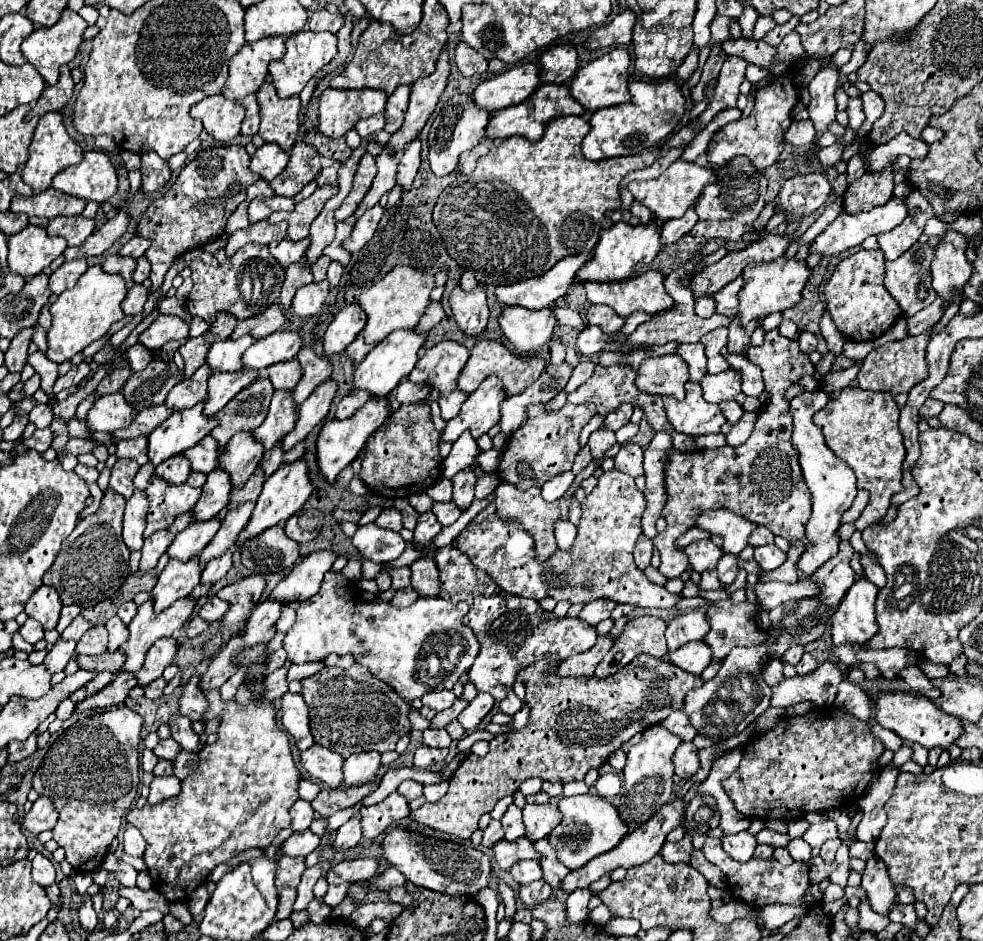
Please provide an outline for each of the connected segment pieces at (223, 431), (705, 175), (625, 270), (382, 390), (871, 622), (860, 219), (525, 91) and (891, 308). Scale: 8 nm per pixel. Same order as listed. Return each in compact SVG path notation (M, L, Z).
M261 378L253 382L253 386L247 386L241 394L237 394L237 398L233 398L223 410L219 410L215 414L219 426L211 432L219 446L225 448L225 444L235 432L255 430L265 420L271 396L273 386L269 378Z
M675 160L659 178L655 180L645 180L645 182L631 182L629 190L637 202L643 202L657 220L665 222L671 218L681 218L685 210L697 202L697 198L703 192L705 184L715 182L715 172L709 166L699 166L695 162L685 162L685 160Z
M625 222L613 224L609 230L601 232L601 238L595 246L593 258L579 270L577 280L587 282L587 280L625 280L631 278L639 268L651 264L651 260L657 256L661 250L661 226L657 222L651 222L649 226L629 226Z
M397 330L397 332L389 334L357 366L355 388L369 390L371 396L387 396L399 384L399 380L405 378L415 368L415 364L419 360L419 350L423 348L425 338L427 338L427 334L417 334L415 330Z
M857 580L837 606L837 612L831 618L831 636L833 644L859 644L865 646L877 632L875 622L875 598L877 586L869 580Z
M891 196L887 204L883 206L875 206L873 210L869 212L859 212L859 214L847 214L845 210L815 238L815 242L811 244L811 252L813 254L821 254L821 256L837 256L839 252L843 250L849 250L853 246L859 246L865 238L873 236L873 234L879 234L879 232L885 232L885 230L891 230L895 226L899 226L905 216L907 216L907 204L905 204L905 198L897 198L897 196Z
M533 62L505 70L503 74L481 82L471 94L477 106L491 112L525 102L541 84L539 66Z
M859 250L857 254L839 262L829 284L825 286L827 312L831 314L837 330L849 340L875 340L885 330L889 330L903 314L899 304L883 286L883 264L885 256L881 254L881 250Z

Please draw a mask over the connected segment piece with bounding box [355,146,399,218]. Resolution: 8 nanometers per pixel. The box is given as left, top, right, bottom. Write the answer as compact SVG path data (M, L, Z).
M385 146L385 150L377 156L377 176L373 180L373 186L367 192L367 196L363 198L361 206L357 208L355 218L361 218L361 214L365 214L369 208L373 208L379 202L379 198L395 186L397 164L399 164L397 154L393 150L389 150L389 146Z

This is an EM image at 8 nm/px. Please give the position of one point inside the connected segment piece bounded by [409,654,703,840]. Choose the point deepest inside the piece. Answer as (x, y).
(575, 723)

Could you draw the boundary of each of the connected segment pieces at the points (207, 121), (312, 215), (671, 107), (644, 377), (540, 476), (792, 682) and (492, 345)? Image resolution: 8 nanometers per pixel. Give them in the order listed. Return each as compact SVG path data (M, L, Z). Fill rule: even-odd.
M209 96L193 104L191 116L203 122L209 136L219 142L229 142L239 134L245 108L235 100L227 100L225 96Z
M319 186L309 198L297 202L293 212L283 212L283 220L287 220L287 236L291 240L303 240L309 236L311 222L319 216L325 202L337 194L337 186Z
M661 80L661 82L637 82L629 84L631 102L607 106L591 116L591 132L583 140L583 156L587 160L599 162L615 156L631 156L643 154L653 150L661 144L667 136L675 132L679 126L687 106L685 98L675 84L675 80Z
M677 354L647 358L637 368L635 386L645 394L675 396L685 398L685 382L689 380L689 370Z
M565 404L557 412L545 412L543 406L529 406L529 420L525 426L511 434L507 450L499 462L499 476L505 482L515 484L521 490L541 486L553 476L571 470L575 454L579 452L581 428L597 414L597 408L589 404ZM577 432L577 434L575 434Z
M825 662L813 674L793 676L773 686L771 706L789 708L803 700L809 700L817 706L833 704L838 694L838 686L843 680L841 670L833 662Z
M481 340L481 342L477 342L477 344L471 348L471 356L469 356L469 360L467 360L467 364L465 364L465 368L463 368L457 384L459 384L459 390L463 390L463 392L469 394L469 392L477 390L477 386L479 386L487 376L497 374L497 376L501 378L501 382L503 382L503 388L505 388L507 396L513 396L513 394L525 390L527 386L531 386L531 384L539 378L539 374L543 372L543 368L545 368L545 360L541 360L541 358L537 358L537 356L521 358L521 356L511 354L511 352L509 352L501 342L497 342L497 340Z

